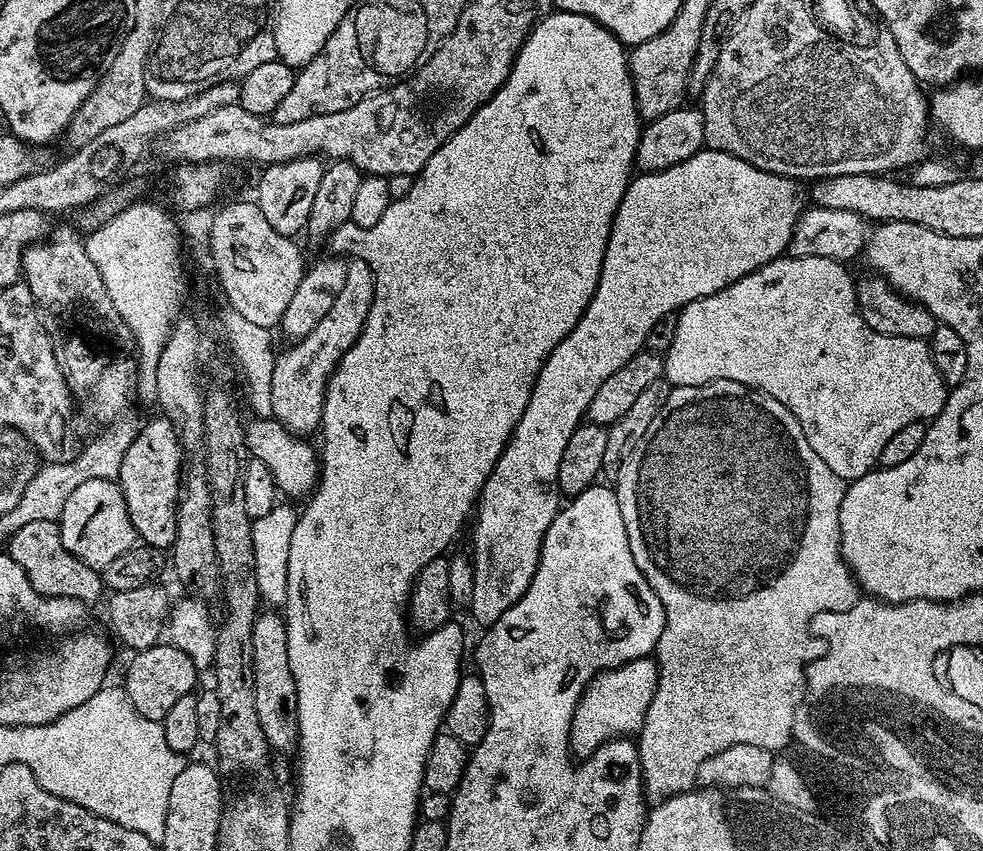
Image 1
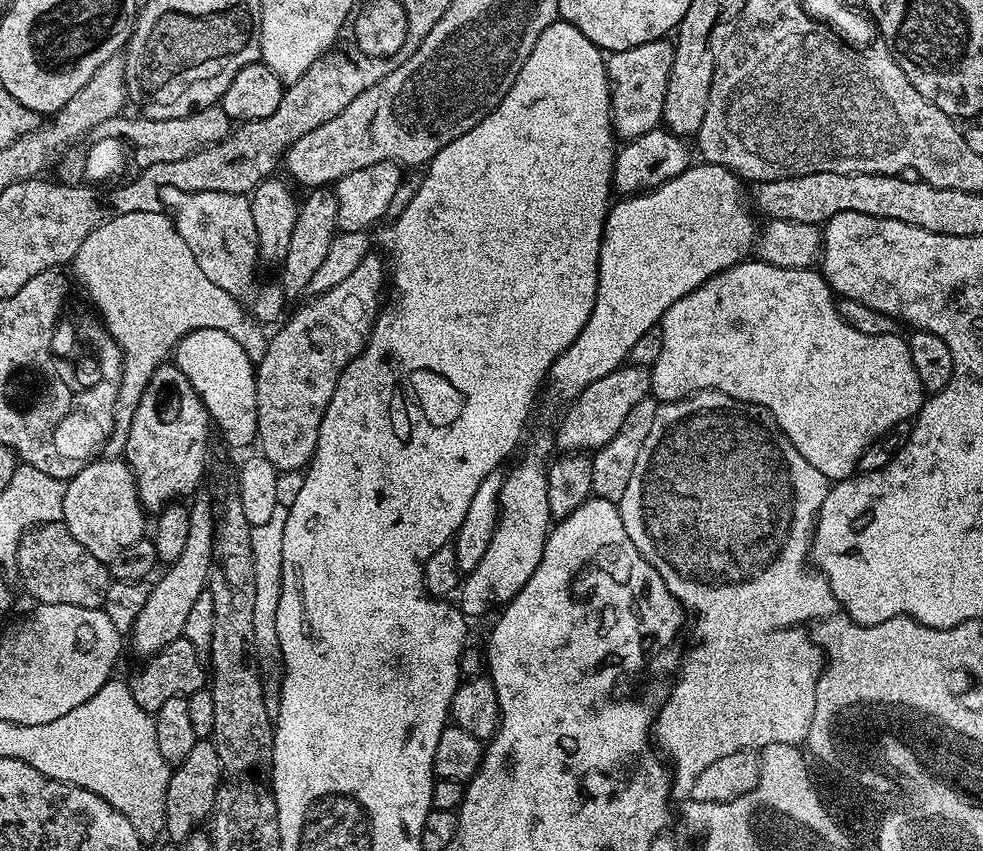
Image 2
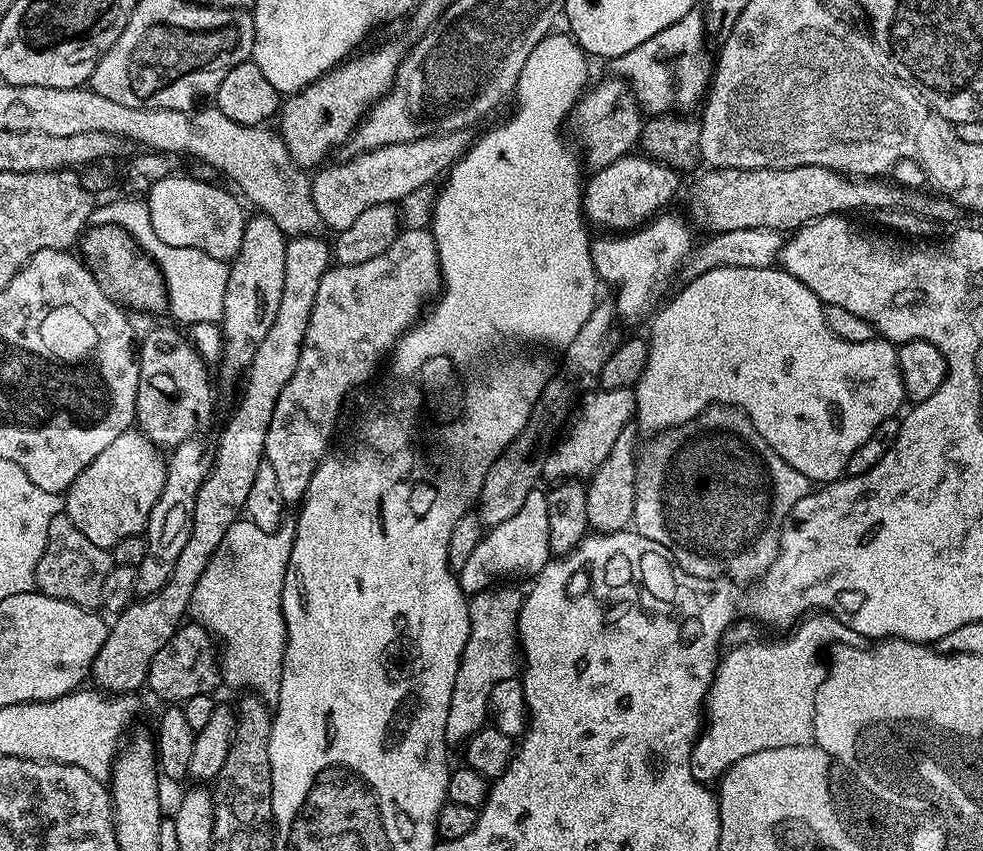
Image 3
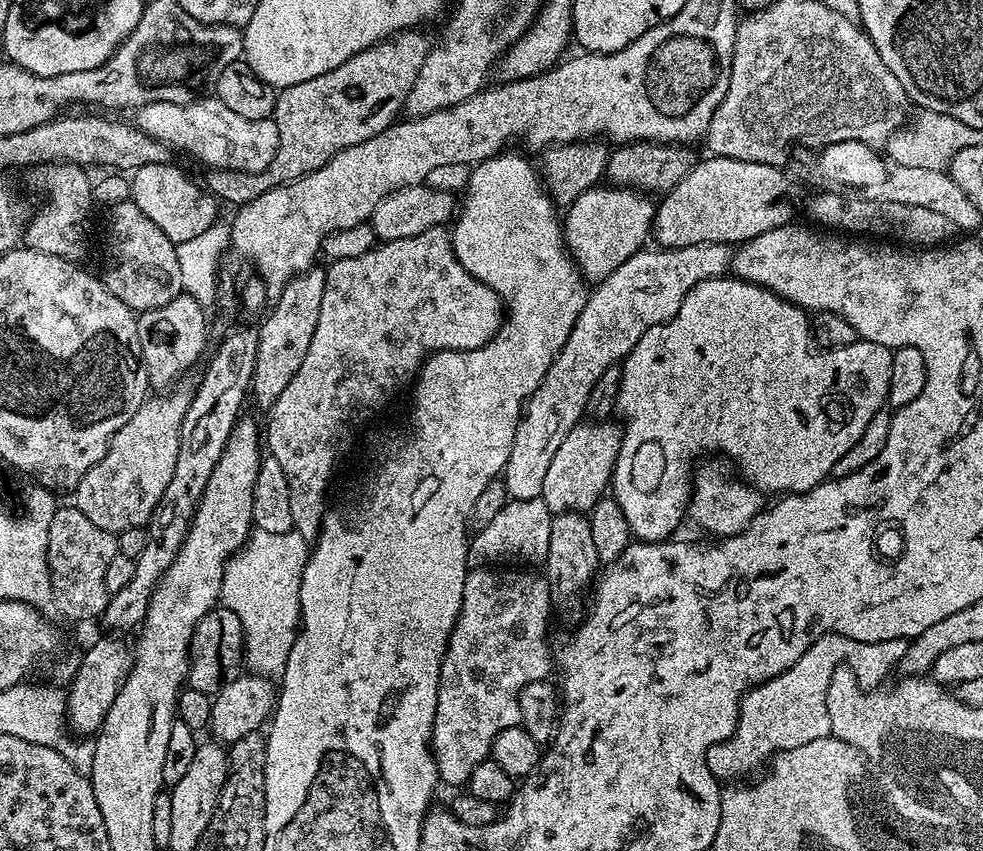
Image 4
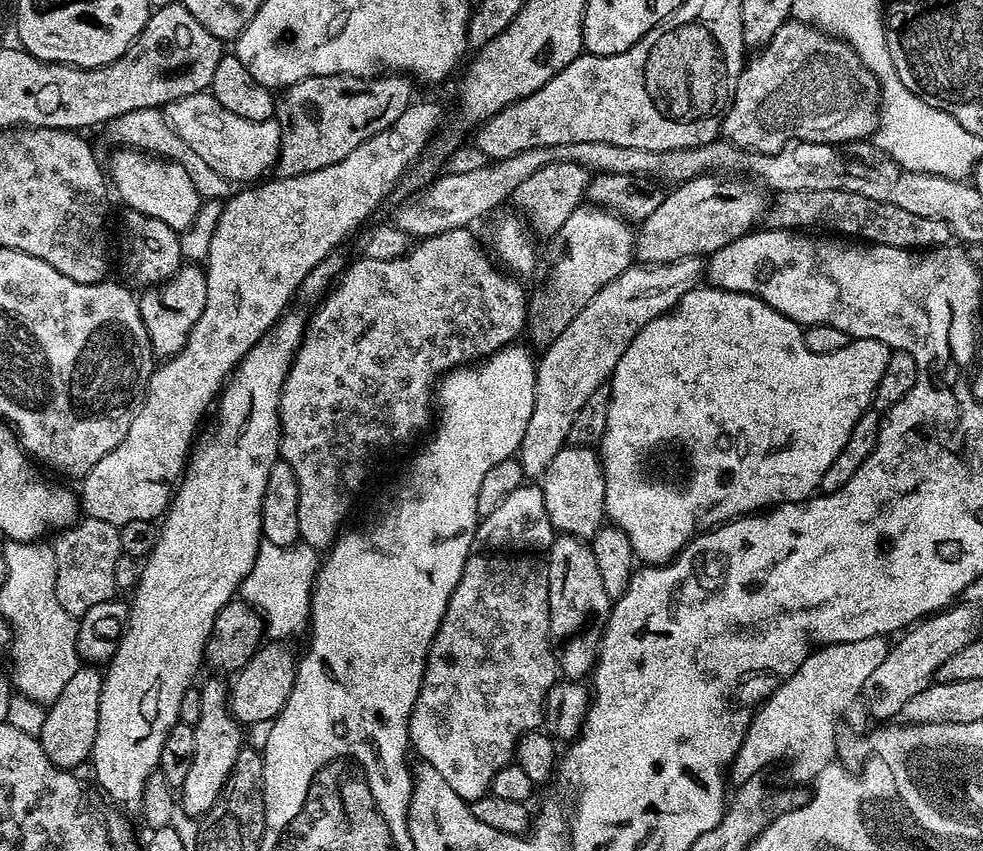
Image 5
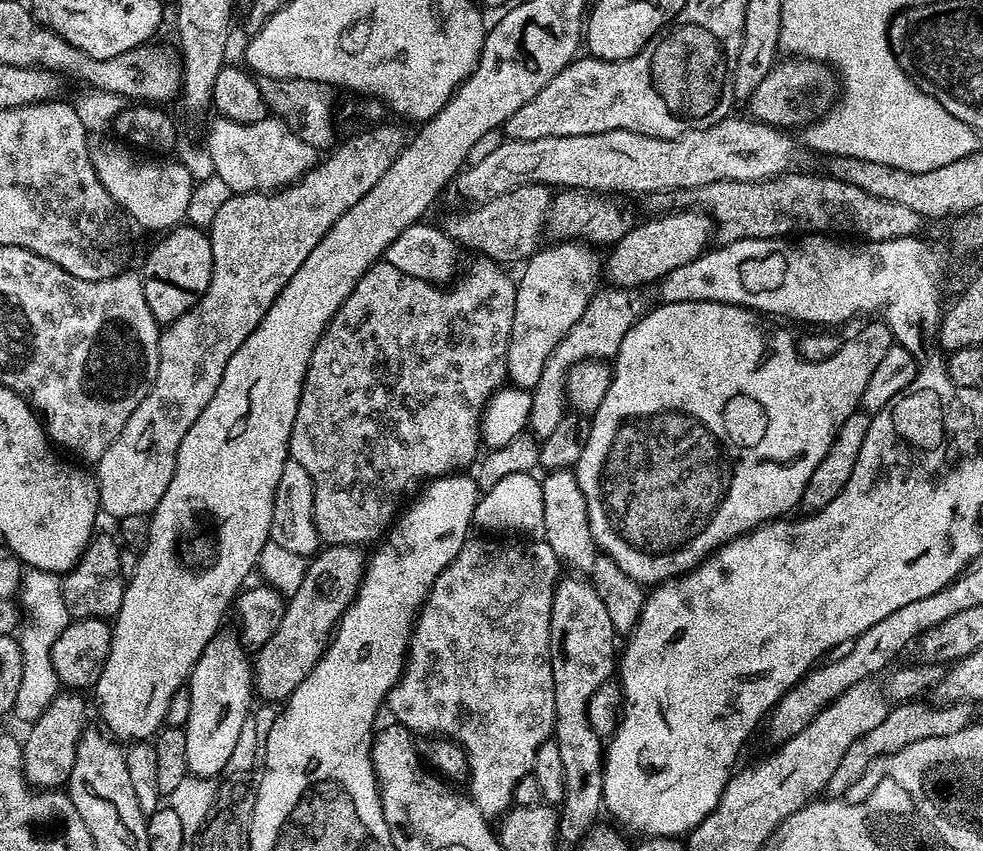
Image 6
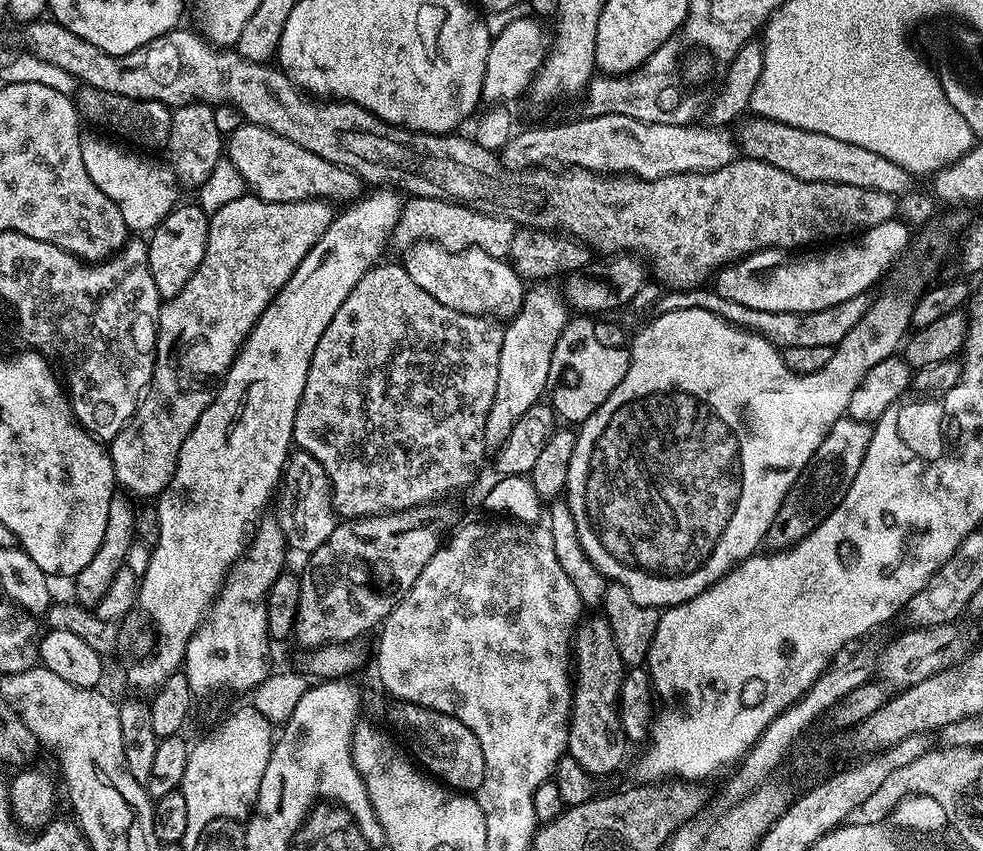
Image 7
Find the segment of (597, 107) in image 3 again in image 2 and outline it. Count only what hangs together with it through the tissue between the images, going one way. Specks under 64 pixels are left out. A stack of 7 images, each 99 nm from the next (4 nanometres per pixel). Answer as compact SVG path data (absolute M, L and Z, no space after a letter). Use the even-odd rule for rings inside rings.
M667 39L651 40L630 50L613 52L606 60L608 94L612 97L612 131L627 142L661 123L666 86L672 70L673 45Z

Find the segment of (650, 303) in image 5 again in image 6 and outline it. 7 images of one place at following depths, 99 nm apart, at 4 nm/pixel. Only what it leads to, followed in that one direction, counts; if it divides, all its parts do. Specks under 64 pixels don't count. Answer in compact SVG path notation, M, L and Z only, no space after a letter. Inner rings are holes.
M608 286L597 291L591 302L582 310L582 318L570 326L566 338L558 342L554 348L554 354L542 368L542 378L538 378L535 388L531 389L532 405L530 406L530 418L528 428L531 435L543 438L554 434L558 422L566 415L565 388L567 386L568 372L576 364L587 360L608 362L615 357L617 350L622 346L622 338L635 326L636 321L644 314L646 305L640 297L641 293L635 288L618 288Z

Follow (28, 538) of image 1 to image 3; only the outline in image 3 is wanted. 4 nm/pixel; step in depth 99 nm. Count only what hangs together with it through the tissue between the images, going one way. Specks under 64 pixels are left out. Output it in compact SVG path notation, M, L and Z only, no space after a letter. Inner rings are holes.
M66 514L50 518L48 541L42 558L36 567L36 588L50 598L64 599L78 607L96 610L100 608L102 582L114 566L113 556L107 548L94 546L78 526Z

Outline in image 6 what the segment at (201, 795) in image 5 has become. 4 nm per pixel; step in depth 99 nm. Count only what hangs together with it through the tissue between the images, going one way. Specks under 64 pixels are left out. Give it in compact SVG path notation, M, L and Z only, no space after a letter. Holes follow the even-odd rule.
M227 630L216 632L206 642L206 650L202 650L193 666L186 687L190 694L190 718L186 718L183 729L188 770L201 778L216 778L232 761L238 734L242 734L242 726L250 723L248 711L254 701L254 664L241 637Z

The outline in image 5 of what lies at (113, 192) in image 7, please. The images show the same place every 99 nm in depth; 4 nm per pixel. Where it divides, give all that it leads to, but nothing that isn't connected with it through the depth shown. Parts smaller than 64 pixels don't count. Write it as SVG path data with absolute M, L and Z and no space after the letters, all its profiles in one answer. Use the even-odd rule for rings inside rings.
M139 150L116 151L120 152L112 156L112 172L110 168L110 180L114 185L115 195L117 192L129 209L158 218L172 228L191 228L197 214L200 213L202 201L198 190L194 190L194 182L190 182L190 174L186 174L186 170L182 170L182 166L178 166L172 160L157 158Z

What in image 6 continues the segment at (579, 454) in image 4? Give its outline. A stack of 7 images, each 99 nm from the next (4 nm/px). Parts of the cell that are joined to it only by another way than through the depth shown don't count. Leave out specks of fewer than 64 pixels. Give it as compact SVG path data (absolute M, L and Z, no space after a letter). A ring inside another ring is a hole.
M575 471L549 472L542 480L542 514L544 530L542 539L554 550L565 569L576 574L591 573L598 555L594 538L590 534L590 518L586 512L586 498L578 486Z

